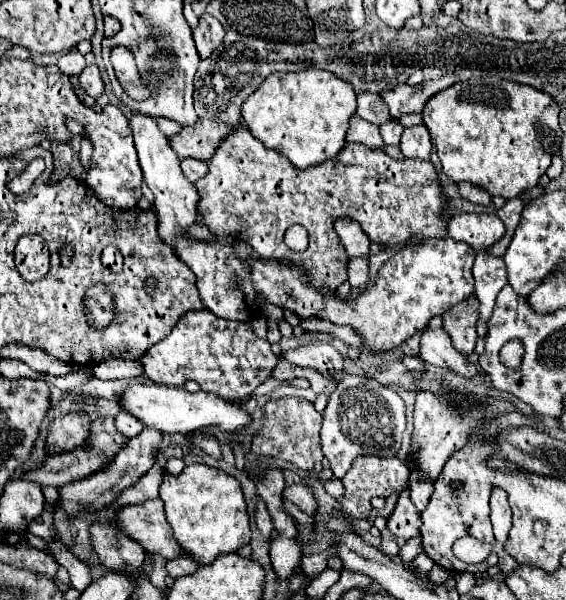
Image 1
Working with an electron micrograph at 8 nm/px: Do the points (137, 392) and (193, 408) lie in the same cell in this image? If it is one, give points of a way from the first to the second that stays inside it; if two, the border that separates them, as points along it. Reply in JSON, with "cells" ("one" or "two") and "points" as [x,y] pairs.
{"cells":"one","points":[[179,408],[190,415]]}

